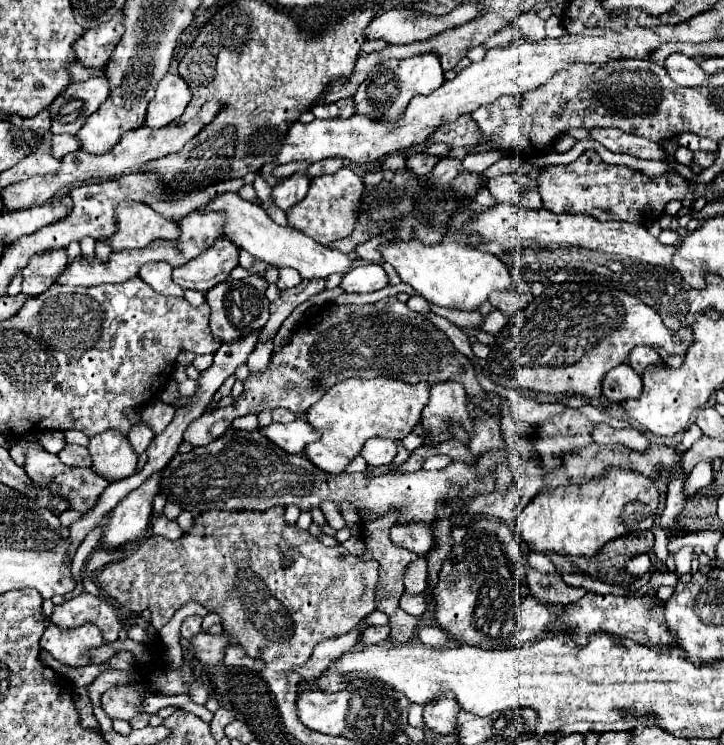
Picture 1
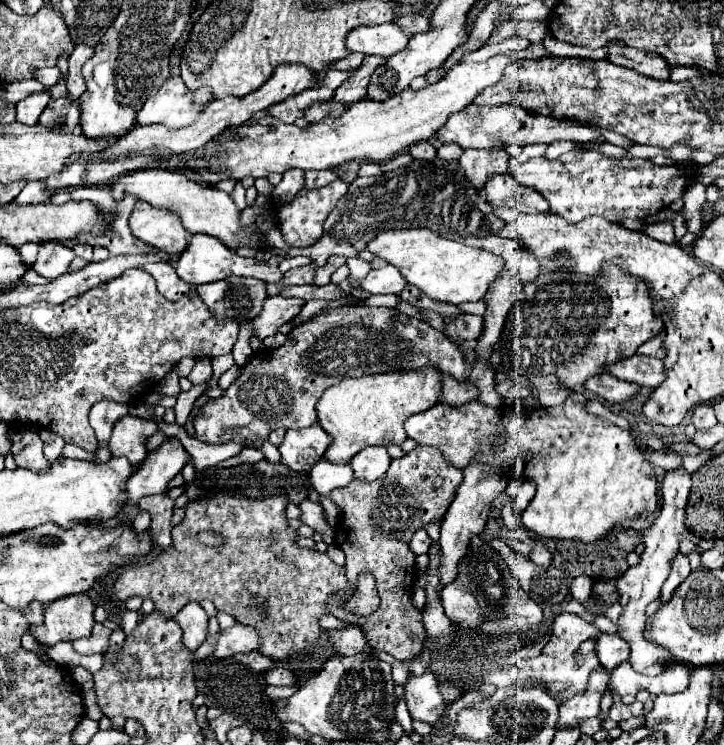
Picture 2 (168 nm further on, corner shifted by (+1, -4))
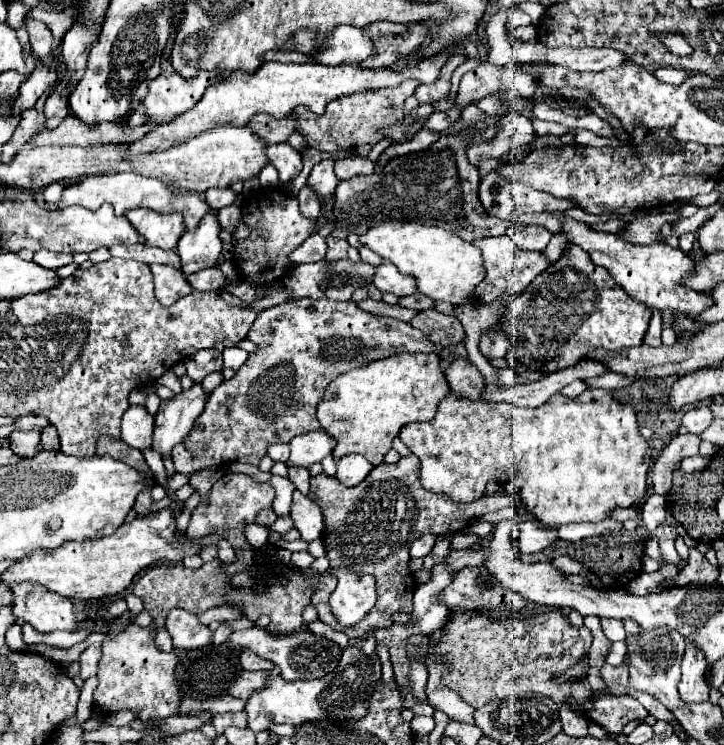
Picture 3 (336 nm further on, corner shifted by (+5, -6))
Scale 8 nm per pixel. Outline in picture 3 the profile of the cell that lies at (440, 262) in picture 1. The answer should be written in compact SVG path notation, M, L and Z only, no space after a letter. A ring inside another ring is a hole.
M382 223L362 235L360 243L370 247L382 259L394 263L400 273L414 277L418 291L434 301L464 305L474 299L474 289L484 279L486 269L480 249L458 239L452 231L442 231L440 227L420 223Z

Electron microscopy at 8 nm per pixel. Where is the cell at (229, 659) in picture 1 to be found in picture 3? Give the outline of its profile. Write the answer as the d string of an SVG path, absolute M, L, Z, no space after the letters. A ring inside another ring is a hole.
M242 651L240 653L240 665L246 671L268 671L268 669L274 669L274 663L266 661L266 659L260 659L252 651Z

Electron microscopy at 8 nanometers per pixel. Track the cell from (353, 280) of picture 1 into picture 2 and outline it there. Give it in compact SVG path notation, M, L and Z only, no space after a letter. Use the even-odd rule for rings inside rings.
M386 265L382 269L372 269L366 279L360 281L360 289L380 295L380 293L392 293L398 295L408 285L408 281L400 275L400 271L394 265Z

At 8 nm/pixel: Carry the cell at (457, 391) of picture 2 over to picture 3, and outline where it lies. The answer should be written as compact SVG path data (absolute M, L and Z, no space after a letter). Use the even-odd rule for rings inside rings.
M456 359L448 369L446 369L446 379L450 381L452 393L458 397L466 397L470 401L480 401L482 393L486 389L486 383L480 375L480 371L466 359Z

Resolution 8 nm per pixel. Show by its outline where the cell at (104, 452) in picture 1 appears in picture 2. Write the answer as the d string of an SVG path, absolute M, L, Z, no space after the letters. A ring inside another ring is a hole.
M124 415L116 421L112 437L108 441L114 457L128 457L132 465L138 465L146 459L146 439L158 431L154 421L146 421L134 415Z

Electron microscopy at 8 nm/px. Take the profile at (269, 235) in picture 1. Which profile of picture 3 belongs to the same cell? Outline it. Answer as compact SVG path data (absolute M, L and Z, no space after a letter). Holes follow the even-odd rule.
M112 173L112 175L90 175L82 179L76 185L70 185L64 189L62 199L56 205L48 205L46 209L62 209L68 205L82 205L90 209L98 209L102 203L110 203L118 215L124 215L124 211L134 209L134 207L148 207L158 213L182 213L184 225L188 231L196 229L198 223L202 221L204 215L212 213L212 207L206 203L206 199L194 191L172 191L166 187L160 179L154 177L144 177L136 173Z

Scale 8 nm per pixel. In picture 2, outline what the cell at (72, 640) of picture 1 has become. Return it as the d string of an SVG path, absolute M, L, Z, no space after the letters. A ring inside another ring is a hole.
M68 595L44 607L44 623L34 627L34 637L42 645L54 645L64 639L88 637L94 627L94 603L88 595Z

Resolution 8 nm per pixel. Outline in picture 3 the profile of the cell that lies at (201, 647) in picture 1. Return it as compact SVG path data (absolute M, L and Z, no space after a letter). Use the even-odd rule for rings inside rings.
M250 627L244 631L232 631L228 637L226 645L230 649L250 649L262 659L272 661L278 669L284 681L294 683L294 681L306 681L306 679L320 679L326 673L330 673L340 659L342 649L336 643L330 643L328 639L322 639L310 631L298 631L294 635L270 635L262 627Z

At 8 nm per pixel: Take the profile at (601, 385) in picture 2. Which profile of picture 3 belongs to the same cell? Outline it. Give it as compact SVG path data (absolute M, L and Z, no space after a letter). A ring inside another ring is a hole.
M574 381L574 383L570 383L570 385L566 385L560 393L562 395L566 395L566 397L578 397L582 391L586 391L588 389L588 385L586 385L586 381Z

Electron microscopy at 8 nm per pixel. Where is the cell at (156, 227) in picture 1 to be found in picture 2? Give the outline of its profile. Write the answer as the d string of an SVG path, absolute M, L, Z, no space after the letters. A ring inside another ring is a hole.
M136 201L130 215L130 229L144 243L170 255L180 255L188 247L186 229L178 221L178 215L156 209L146 201Z

